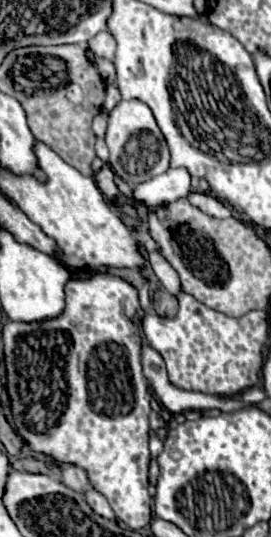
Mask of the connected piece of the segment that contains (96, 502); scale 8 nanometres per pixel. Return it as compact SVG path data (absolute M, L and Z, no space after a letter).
M90 489L90 491L86 493L86 501L88 501L88 505L92 507L92 511L94 511L94 513L98 513L98 515L102 515L104 519L110 519L110 521L114 521L114 519L116 519L116 515L114 515L114 511L112 511L110 503L108 503L108 501L106 501L106 497L102 497L98 491Z

